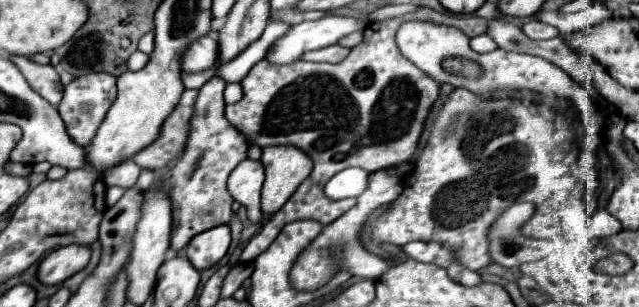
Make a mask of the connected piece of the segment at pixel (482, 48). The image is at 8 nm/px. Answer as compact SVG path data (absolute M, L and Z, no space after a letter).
M481 34L481 36L475 36L475 38L471 38L471 48L475 50L475 52L493 52L495 48L497 48L497 44L493 42L493 38L489 38L487 34Z

